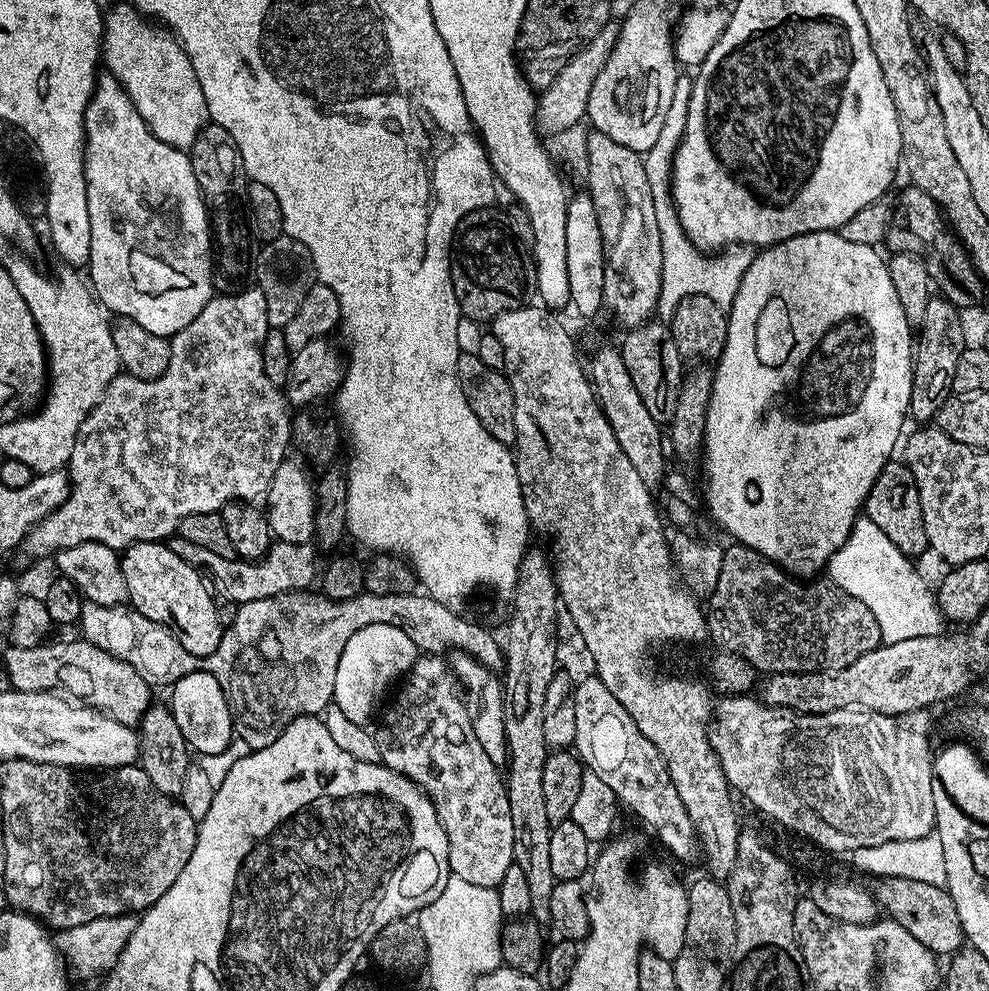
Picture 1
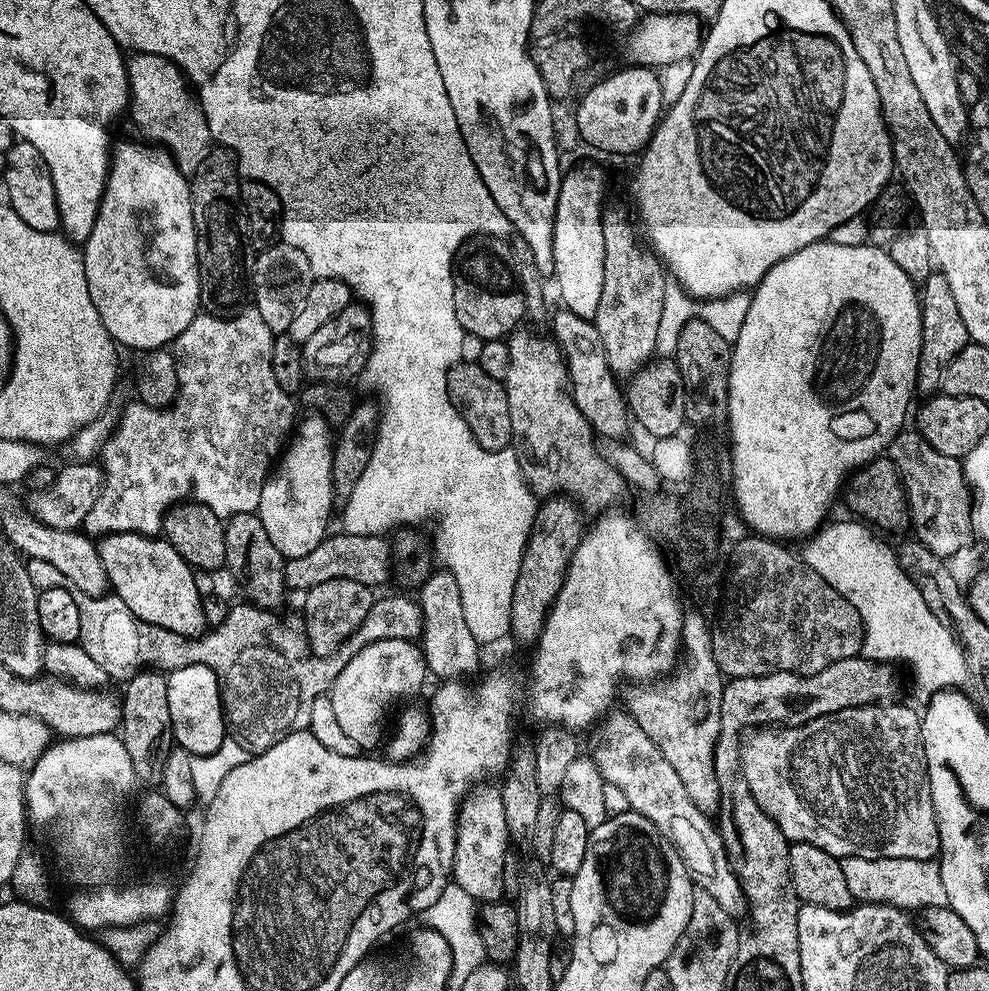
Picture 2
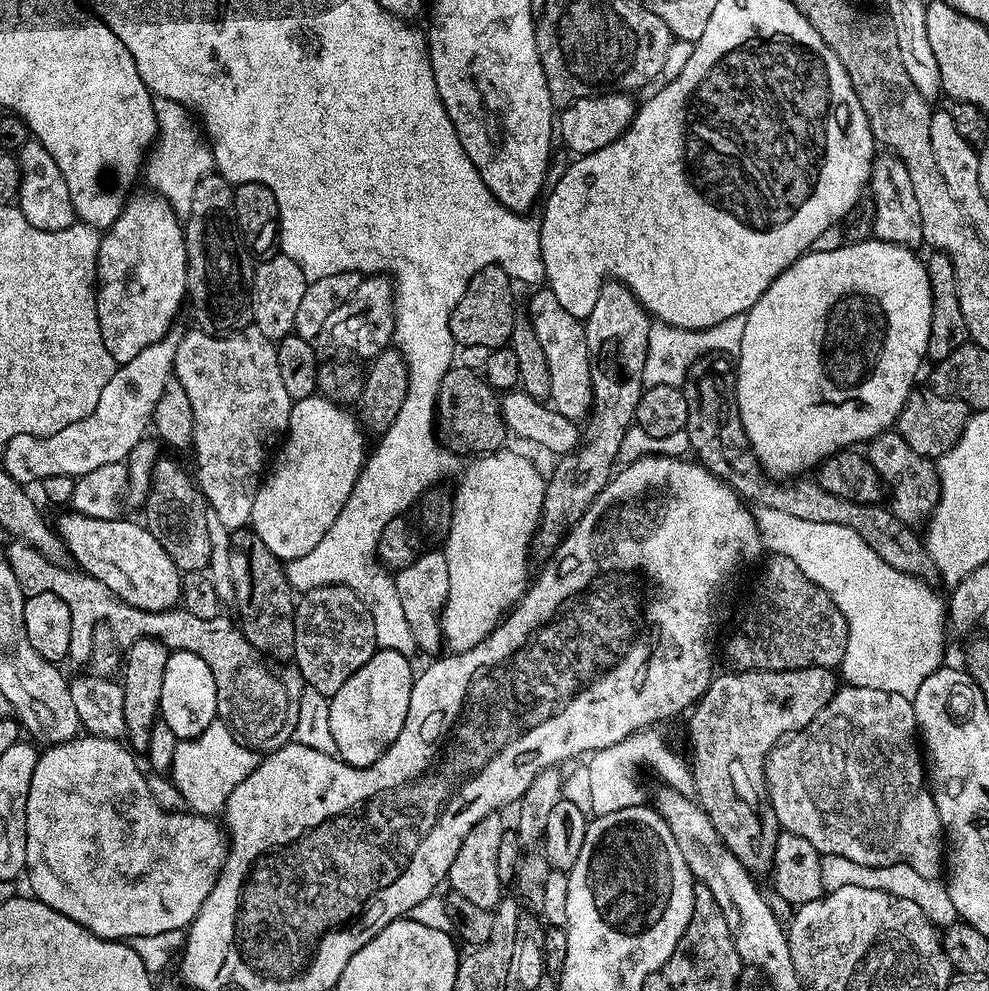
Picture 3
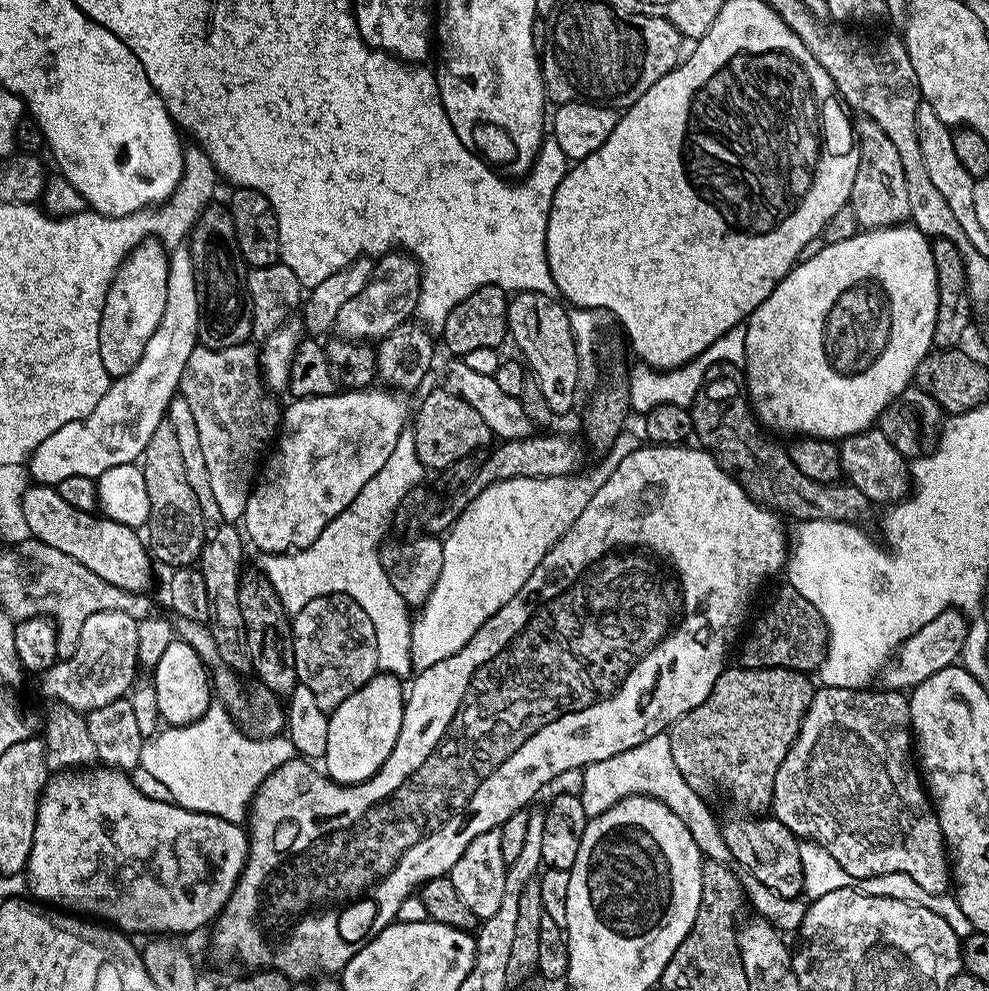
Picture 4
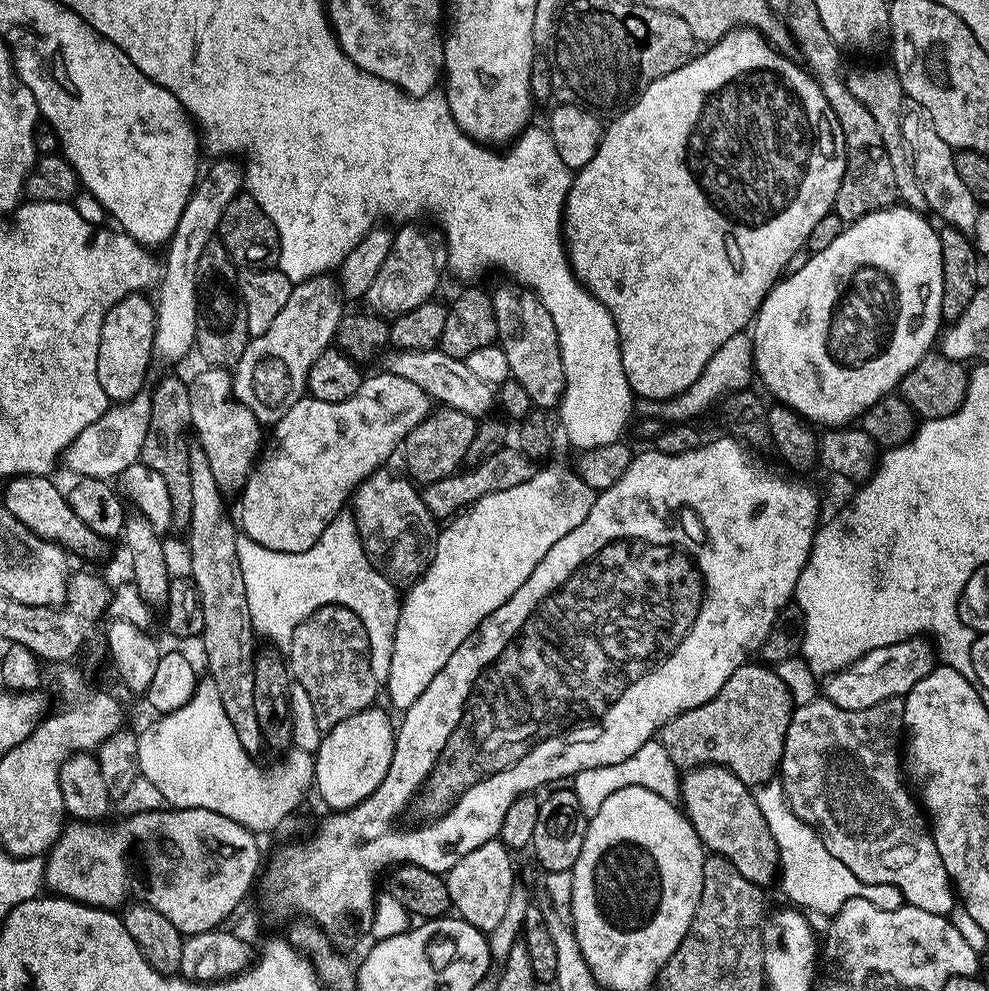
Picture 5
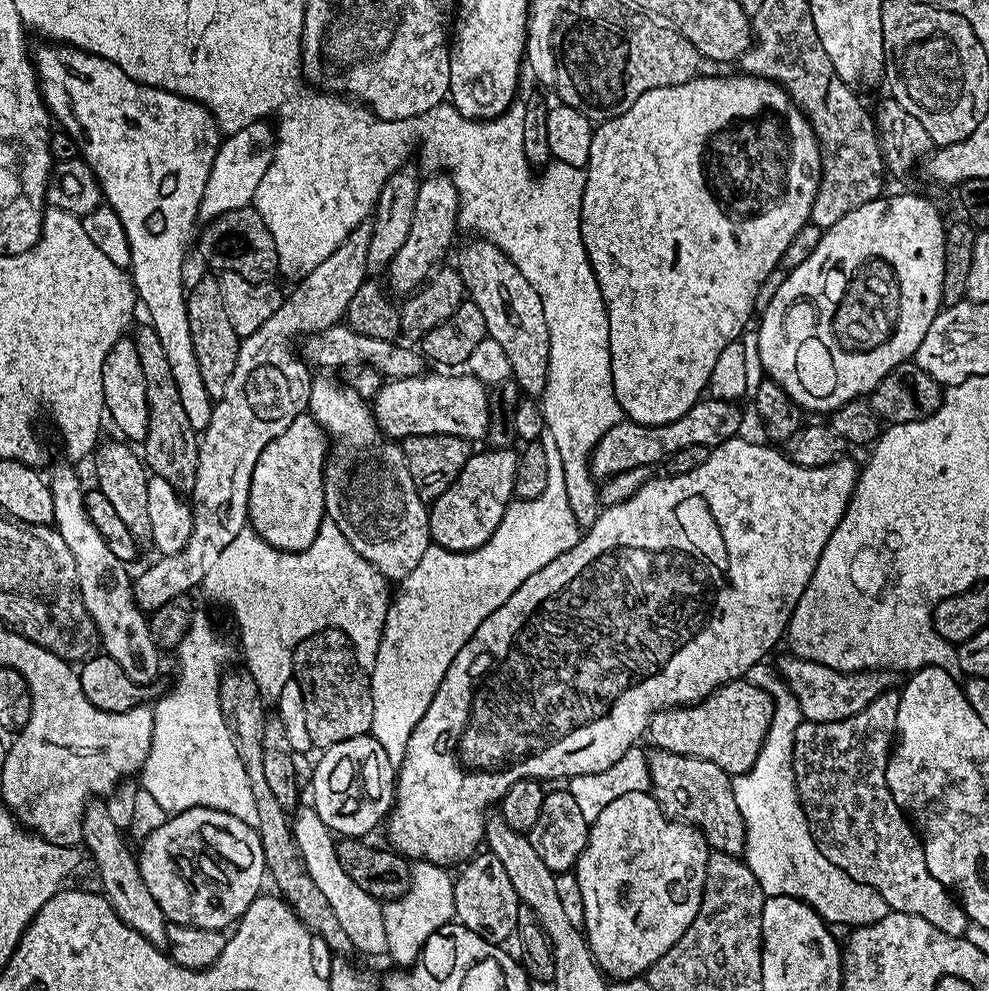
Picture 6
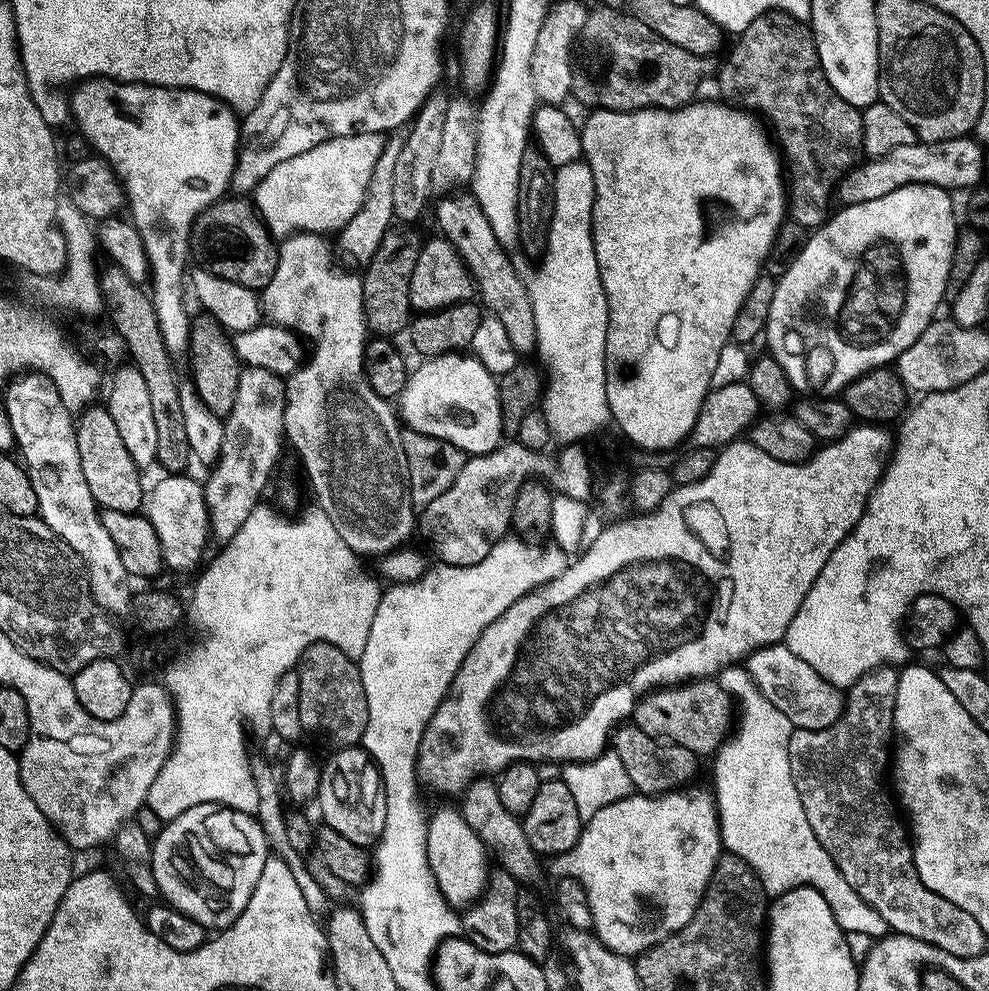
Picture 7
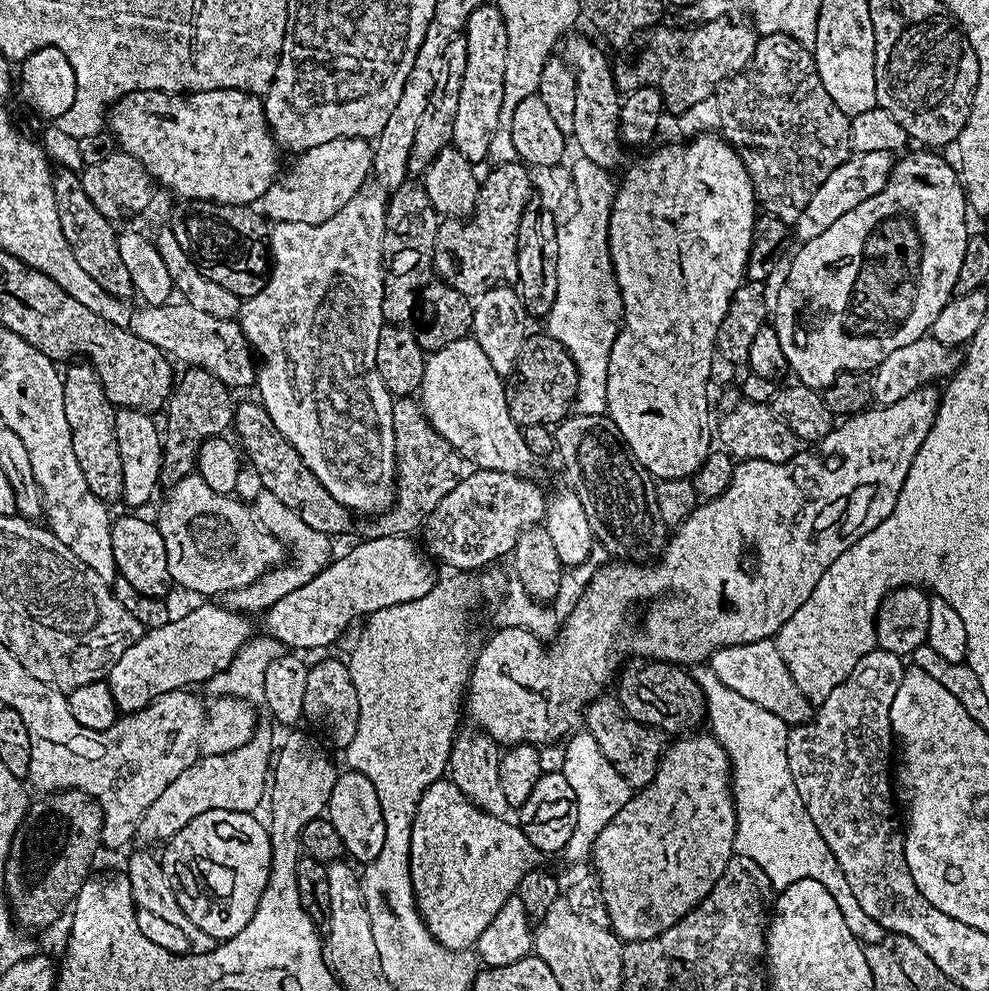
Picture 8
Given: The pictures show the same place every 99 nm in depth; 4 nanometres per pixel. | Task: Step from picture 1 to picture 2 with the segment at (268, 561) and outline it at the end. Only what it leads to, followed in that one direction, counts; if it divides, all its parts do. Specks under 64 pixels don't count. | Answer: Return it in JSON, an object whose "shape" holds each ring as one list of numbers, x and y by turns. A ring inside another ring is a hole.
{"shape":[[343,530,337,532,337,536,325,536,310,554,285,559,285,582,289,589,297,588,298,593,304,594,308,589,331,579,356,579,373,590,379,589,379,584,389,583,392,575,392,546,387,535,355,536]]}

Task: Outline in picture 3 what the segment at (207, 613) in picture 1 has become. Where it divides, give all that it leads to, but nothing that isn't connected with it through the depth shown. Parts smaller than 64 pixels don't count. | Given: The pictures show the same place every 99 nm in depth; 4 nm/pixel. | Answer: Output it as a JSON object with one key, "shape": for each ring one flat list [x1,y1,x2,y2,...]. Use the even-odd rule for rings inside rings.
{"shape":[[64,510,54,527,68,548,75,567,92,575,112,590,121,600,138,610,166,611,180,604,180,569,170,562,170,554,162,550,158,538,143,523,125,518,103,520]]}

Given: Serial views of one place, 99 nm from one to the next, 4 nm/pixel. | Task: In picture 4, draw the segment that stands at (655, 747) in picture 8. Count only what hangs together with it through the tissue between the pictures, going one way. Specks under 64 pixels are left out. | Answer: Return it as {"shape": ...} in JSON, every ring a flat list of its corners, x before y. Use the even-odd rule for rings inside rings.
{"shape":[[748,814,736,815,740,816,732,816,728,821,720,824,720,833,730,850,733,861,742,866,744,870,749,871,750,874,754,874,759,882,774,890,775,894,780,894,782,898,799,897,804,891,804,879,802,878,802,858,800,857,801,841,798,837,775,818,753,818]]}

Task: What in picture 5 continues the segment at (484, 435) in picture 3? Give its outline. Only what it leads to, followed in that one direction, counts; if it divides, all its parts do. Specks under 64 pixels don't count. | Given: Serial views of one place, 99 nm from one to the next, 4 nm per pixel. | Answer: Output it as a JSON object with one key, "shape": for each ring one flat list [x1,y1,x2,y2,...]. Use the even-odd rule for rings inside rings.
{"shape":[[440,406,429,412,425,420,410,430,402,445,404,464,409,472,407,475,420,486,451,476,463,465,463,455,474,439,477,423,476,418,467,416,461,410]]}

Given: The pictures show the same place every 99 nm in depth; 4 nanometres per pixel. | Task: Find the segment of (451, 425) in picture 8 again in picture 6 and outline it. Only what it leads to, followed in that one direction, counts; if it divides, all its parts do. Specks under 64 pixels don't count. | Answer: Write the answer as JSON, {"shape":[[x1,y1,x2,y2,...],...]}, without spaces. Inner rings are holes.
{"shape":[[421,374,381,383,371,401,376,425,389,439,402,442,408,436,460,436,469,442,484,438,488,432,489,389,478,378,461,376,428,376]]}

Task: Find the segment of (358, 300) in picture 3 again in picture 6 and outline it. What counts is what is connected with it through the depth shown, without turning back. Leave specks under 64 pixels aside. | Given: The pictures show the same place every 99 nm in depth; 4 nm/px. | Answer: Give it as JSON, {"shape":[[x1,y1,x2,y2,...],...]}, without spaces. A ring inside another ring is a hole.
{"shape":[[447,174,428,175,432,176,420,180,418,198,414,198,414,218,410,221,410,234,406,238,406,243,402,245,402,250,398,250,398,254,394,254,386,269,387,287,400,298,415,292,427,281,437,265,443,261,440,259,447,254,452,239,455,238,456,232,458,233,460,195,452,177]]}

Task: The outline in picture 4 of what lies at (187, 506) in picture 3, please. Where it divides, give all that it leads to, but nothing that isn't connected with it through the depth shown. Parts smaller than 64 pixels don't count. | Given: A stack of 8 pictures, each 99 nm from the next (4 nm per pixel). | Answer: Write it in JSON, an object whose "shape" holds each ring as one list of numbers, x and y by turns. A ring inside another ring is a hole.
{"shape":[[167,419,161,422,158,430,154,430,150,442,146,442,142,467,146,478,146,492,150,494,150,518,146,525,146,540,150,545,151,555,159,563,161,560,162,563,168,564,169,569,195,565,204,545,206,525,202,506,198,506,198,498,186,478,176,431]]}

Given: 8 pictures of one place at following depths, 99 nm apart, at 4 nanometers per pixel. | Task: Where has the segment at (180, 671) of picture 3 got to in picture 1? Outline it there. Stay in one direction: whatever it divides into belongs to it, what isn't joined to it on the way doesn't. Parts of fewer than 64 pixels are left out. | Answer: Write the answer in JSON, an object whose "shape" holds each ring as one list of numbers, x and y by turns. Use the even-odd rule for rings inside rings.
{"shape":[[196,671,185,675,171,687,172,700,168,702,168,708,182,736,191,751,202,754,201,757,217,756,226,750,234,740,234,721,230,711,229,701,222,691,220,684,212,674,204,671]]}

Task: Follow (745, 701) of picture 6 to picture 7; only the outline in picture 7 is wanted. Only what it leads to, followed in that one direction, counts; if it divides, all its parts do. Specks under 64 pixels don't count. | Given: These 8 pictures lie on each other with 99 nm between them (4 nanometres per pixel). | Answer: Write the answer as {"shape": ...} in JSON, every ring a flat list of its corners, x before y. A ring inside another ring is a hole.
{"shape":[[715,679,690,680,649,692,636,703,630,720,646,734,708,758,719,750,733,727,734,700]]}

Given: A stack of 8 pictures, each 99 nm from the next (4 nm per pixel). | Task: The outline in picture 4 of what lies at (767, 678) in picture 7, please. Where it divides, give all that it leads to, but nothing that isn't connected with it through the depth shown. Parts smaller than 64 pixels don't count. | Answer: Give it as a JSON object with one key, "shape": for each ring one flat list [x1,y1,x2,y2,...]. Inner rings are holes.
{"shape":[[954,607,938,614,938,617,931,619,921,630,900,644,896,652,889,657,878,676,879,681,883,682,881,685,889,691,906,692,916,688,940,670,953,667,962,655,968,625,967,617]]}

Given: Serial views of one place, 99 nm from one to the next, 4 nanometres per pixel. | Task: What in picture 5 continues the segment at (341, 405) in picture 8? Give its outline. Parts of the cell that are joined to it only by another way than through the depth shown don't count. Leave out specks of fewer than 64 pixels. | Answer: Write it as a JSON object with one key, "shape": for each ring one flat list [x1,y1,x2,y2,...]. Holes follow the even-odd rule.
{"shape":[[387,470,370,473,352,493,350,497,350,511,356,517,356,533,360,536,360,546,368,555,368,560,374,567,397,586,411,586,420,579,420,575,428,569,432,561,432,554,438,547,438,521,426,510,422,502,417,485,403,475,395,476]]}

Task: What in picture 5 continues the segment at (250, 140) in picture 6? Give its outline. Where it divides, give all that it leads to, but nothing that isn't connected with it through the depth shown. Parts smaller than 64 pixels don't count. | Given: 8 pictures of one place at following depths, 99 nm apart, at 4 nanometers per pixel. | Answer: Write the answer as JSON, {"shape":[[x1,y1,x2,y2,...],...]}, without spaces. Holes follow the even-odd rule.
{"shape":[[220,158,212,165,207,165,206,171,199,177,198,183,192,196,186,202,186,210,182,210,182,218,178,218,178,226,174,226,174,234,169,238,166,251,162,256,162,271,158,281,160,293,154,296,156,310,156,333,152,347,155,355,164,360,180,360,189,351,193,351,196,343,196,315,198,314,198,294,196,283,198,282,198,258,204,256,206,246,220,230,220,219,226,214,226,206,235,196,241,195,244,188,244,170,239,163,232,158]]}

